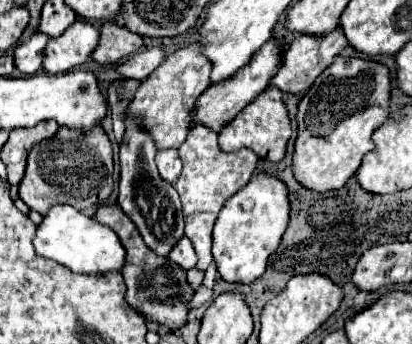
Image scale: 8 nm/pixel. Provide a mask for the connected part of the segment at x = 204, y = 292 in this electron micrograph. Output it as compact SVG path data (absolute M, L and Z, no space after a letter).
M201 285L197 291L195 291L195 295L193 295L193 299L189 301L189 307L193 309L193 307L199 307L199 305L203 305L203 303L207 303L207 301L211 301L211 297L213 297L213 291L209 289L209 287L205 287L205 285Z

